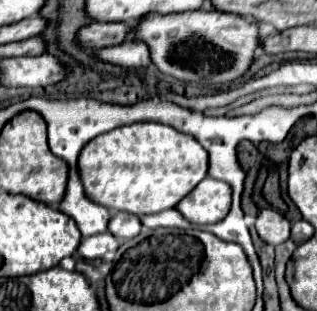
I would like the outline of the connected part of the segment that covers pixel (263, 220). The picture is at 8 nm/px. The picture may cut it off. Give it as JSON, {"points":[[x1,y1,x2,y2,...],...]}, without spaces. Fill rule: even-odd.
{"points":[[261,209,255,221,255,229,261,241,265,241,267,245,281,245,289,239,291,223,275,209]]}

